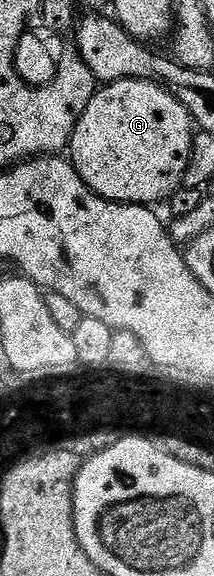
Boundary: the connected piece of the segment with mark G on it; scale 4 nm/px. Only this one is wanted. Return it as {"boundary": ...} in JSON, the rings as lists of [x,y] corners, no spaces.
{"boundary":[[[123,79],[101,86],[96,96],[86,105],[86,113],[78,121],[70,144],[70,162],[82,181],[94,194],[112,203],[157,205],[171,200],[182,187],[184,174],[192,156],[194,124],[192,114],[168,92],[150,81]]]}

